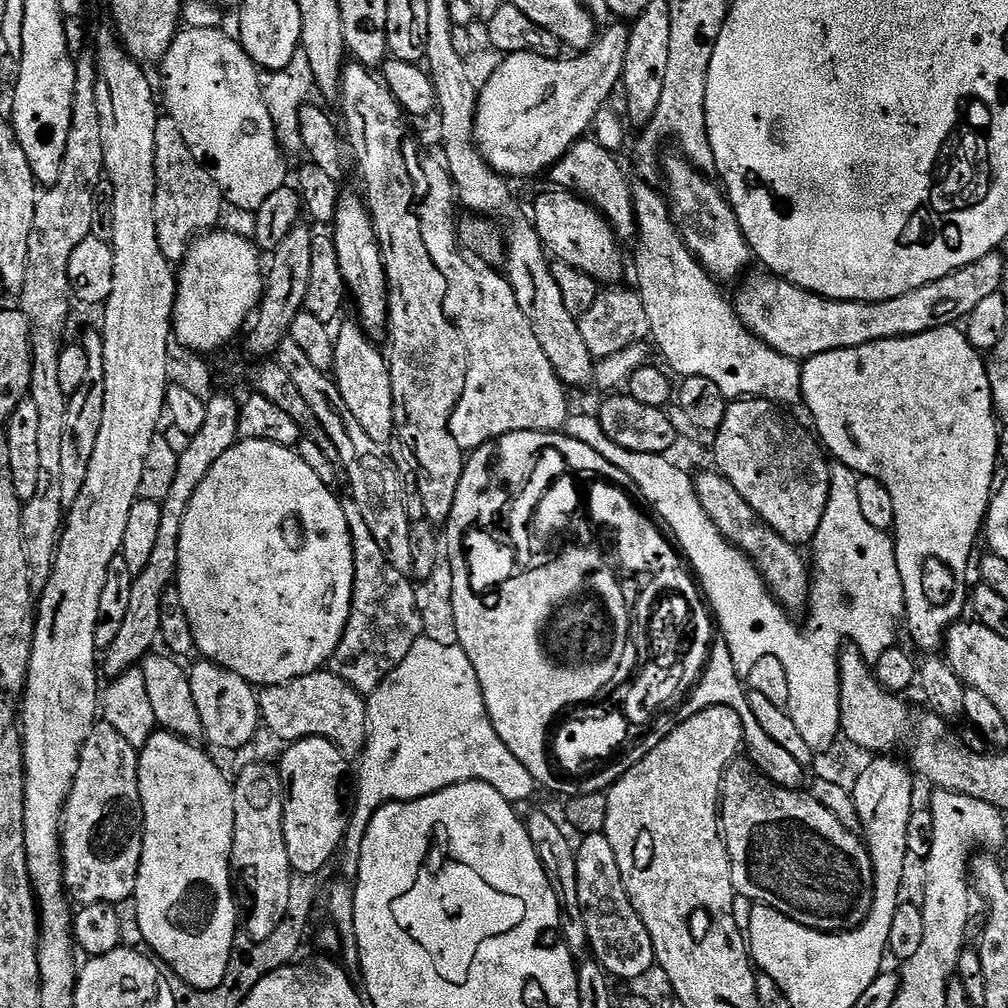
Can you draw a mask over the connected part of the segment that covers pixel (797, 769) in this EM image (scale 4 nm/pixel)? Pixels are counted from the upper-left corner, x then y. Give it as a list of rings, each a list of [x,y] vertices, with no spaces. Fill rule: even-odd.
[[[717,639],[717,643],[713,643],[709,655],[712,658],[713,667],[709,669],[704,684],[701,685],[694,701],[691,702],[692,711],[701,712],[715,705],[726,705],[728,708],[734,709],[742,718],[743,747],[747,759],[751,760],[752,764],[776,785],[782,786],[783,789],[801,791],[805,787],[803,785],[806,780],[805,765],[792,756],[774,737],[770,736],[762,728],[762,724],[758,722],[756,714],[749,704],[749,693],[743,684],[740,673],[734,666],[733,656],[730,654],[729,646],[724,639]]]

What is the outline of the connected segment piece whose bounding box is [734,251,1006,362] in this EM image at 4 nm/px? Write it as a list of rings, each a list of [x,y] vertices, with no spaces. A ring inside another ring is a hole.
[[[999,251],[991,252],[970,266],[936,279],[898,298],[880,301],[831,300],[808,292],[772,274],[756,276],[734,300],[736,315],[758,339],[792,360],[805,361],[832,349],[852,349],[891,337],[916,336],[928,329],[967,319],[988,296],[1001,291],[1006,266]]]

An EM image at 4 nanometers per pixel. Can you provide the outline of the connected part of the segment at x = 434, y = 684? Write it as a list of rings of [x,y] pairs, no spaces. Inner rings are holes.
[[[422,638],[378,690],[367,697],[368,742],[360,764],[360,797],[344,833],[342,860],[348,874],[360,867],[362,838],[372,815],[394,800],[417,800],[443,788],[479,780],[510,802],[528,800],[538,785],[498,738],[484,705],[478,674],[459,644],[442,646]]]

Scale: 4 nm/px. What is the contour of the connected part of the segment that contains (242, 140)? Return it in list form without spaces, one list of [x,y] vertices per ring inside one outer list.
[[[188,26],[188,29],[177,31],[176,36],[172,39],[172,45],[168,47],[168,53],[165,54],[162,67],[164,67],[164,96],[168,99],[167,111],[176,119],[178,126],[182,130],[182,134],[186,138],[186,142],[192,145],[197,153],[209,156],[216,163],[214,167],[214,175],[216,183],[220,185],[220,190],[224,194],[224,199],[229,205],[232,204],[236,208],[241,208],[244,212],[255,214],[262,206],[266,198],[273,194],[276,190],[283,187],[288,180],[288,168],[284,165],[286,159],[285,153],[280,146],[280,140],[276,137],[276,127],[274,126],[274,118],[270,114],[268,104],[264,101],[264,89],[262,87],[262,72],[256,67],[252,59],[244,47],[240,45],[239,39],[235,35],[227,36],[224,32],[219,32],[216,26]]]

